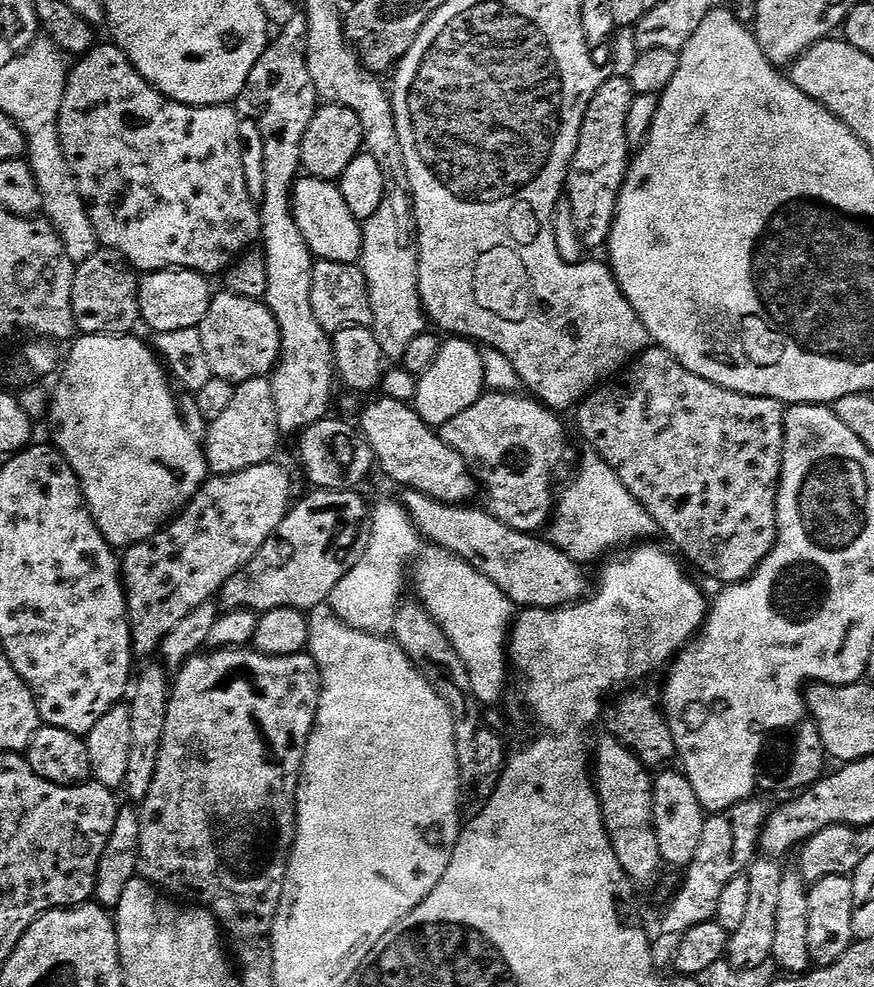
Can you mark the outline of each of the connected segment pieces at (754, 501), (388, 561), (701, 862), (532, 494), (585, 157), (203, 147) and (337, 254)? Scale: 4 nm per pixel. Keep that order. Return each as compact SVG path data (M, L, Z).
M650 346L641 356L637 356L627 368L623 369L619 375L601 384L595 392L585 396L578 405L578 411L580 411L580 413L577 414L576 420L580 423L580 432L584 435L585 442L592 447L589 449L591 449L595 455L602 457L602 459L615 470L618 474L618 478L622 482L622 486L626 486L626 490L630 490L630 494L634 494L634 498L638 498L638 502L642 502L642 506L648 511L650 518L654 518L657 529L659 529L661 533L665 532L665 534L668 535L669 542L667 541L667 543L671 545L671 547L675 549L675 551L679 553L679 555L683 557L689 565L692 563L698 571L705 572L705 574L712 580L720 579L721 581L719 583L724 586L737 584L738 582L747 580L748 577L756 573L756 567L758 567L758 565L768 557L770 550L774 545L776 545L776 496L780 492L780 471L782 470L782 458L784 457L785 405L781 404L779 400L775 400L774 398L766 398L765 396L751 396L750 394L742 394L741 392L735 392L734 390L726 390L726 386L718 386L714 382L710 382L706 378L702 378L698 374L694 374L690 370L686 370L686 366L682 366L682 362L678 362L678 358L674 358L670 355L665 348Z
M388 500L371 509L370 523L372 525L372 537L368 539L368 548L364 551L364 557L334 586L330 597L332 612L344 624L357 628L363 632L373 634L391 633L392 623L396 617L396 611L400 609L404 596L404 575L408 567L416 560L416 584L420 587L419 603L423 604L426 611L432 615L434 622L442 626L446 638L462 658L462 662L468 671L468 681L472 687L473 698L484 706L496 706L501 702L504 691L508 688L508 672L510 673L510 629L514 623L514 605L512 600L486 574L474 570L470 562L458 558L450 550L440 548L436 544L422 542L422 537L417 532L414 522L408 516L403 503Z
M757 798L743 800L728 808L725 812L709 815L702 826L702 839L698 841L698 851L694 854L694 862L683 869L684 881L680 884L680 893L672 900L672 905L664 912L660 920L660 933L655 933L652 940L652 959L657 962L670 962L674 954L678 954L678 946L682 946L682 938L686 930L694 930L702 922L715 920L718 910L718 898L722 895L734 878L745 875L749 864L757 859L760 848L760 837L764 824L769 818L767 808Z
M485 391L470 410L462 410L438 431L462 454L483 495L488 495L486 511L514 530L536 534L554 515L552 475L571 458L572 448L559 415L531 395L520 395L519 391Z
M609 75L594 94L592 104L584 115L580 141L568 167L566 200L572 203L576 232L588 248L603 249L612 237L620 191L628 179L630 149L626 138L626 114L630 114L635 96L637 94L626 76Z
M111 42L97 43L75 62L77 64L73 63L68 73L66 94L62 98L60 141L66 154L66 162L70 162L70 170L78 182L78 190L90 214L90 222L94 222L94 230L101 245L105 249L119 253L140 274L166 272L177 268L201 272L209 278L226 273L239 257L255 245L252 244L255 240L257 243L261 239L260 209L257 197L252 197L252 192L248 189L248 172L244 169L244 144L240 141L242 120L235 107L195 108L189 104L174 102L160 93L150 82L146 82L146 78L142 78L142 74L138 74L138 70L126 58L124 51Z
M310 175L297 179L292 189L292 209L298 222L298 230L302 230L302 238L310 246L313 257L354 264L359 261L364 233L361 221L350 214L350 206L346 206L346 198L342 198L339 187L330 180L315 180Z

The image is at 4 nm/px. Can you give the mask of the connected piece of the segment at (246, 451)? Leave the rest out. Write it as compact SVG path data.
M259 376L236 385L230 406L208 426L208 436L202 443L208 470L212 476L229 476L250 466L267 464L276 452L276 439L282 433L278 426L271 379Z

